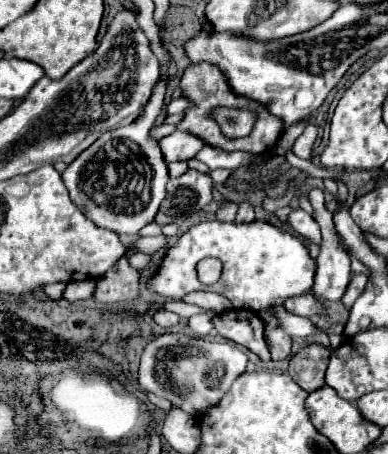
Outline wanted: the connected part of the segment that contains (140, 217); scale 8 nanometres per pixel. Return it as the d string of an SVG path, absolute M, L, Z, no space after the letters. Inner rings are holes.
M159 81L159 83L155 85L155 89L153 89L153 97L151 97L151 101L147 103L147 107L145 107L145 113L143 113L143 115L141 115L141 117L139 117L139 119L137 119L135 123L131 123L131 125L127 125L127 127L119 127L119 129L113 129L113 131L107 131L107 133L105 133L105 135L101 135L101 137L99 137L99 139L97 139L97 141L95 141L95 143L93 143L91 147L87 147L87 149L85 149L85 151L83 151L83 153L81 153L81 155L79 155L79 157L77 157L77 159L73 161L73 163L69 163L69 167L67 167L65 171L63 171L63 181L65 181L65 187L69 189L69 195L71 195L71 201L73 201L73 203L75 203L75 205L77 205L77 207L79 207L79 209L81 209L81 211L83 211L83 213L85 213L85 215L87 215L87 217L89 217L89 219L93 221L93 223L95 223L95 225L99 225L99 227L105 227L105 229L111 229L111 231L115 231L115 233L129 233L129 235L137 235L141 227L145 227L147 223L151 223L151 221L155 219L155 215L157 215L157 209L159 209L159 205L161 205L161 201L165 199L165 185L167 185L167 181L169 181L169 173L167 173L167 163L163 161L163 155L161 155L161 149L157 147L157 141L149 137L149 129L153 127L153 121L157 119L157 115L161 113L161 107L163 107L163 99L165 99L165 85L167 85L167 81ZM119 141L121 141L121 143L131 143L129 147L139 147L139 159L137 159L137 161L127 161L127 157L125 157L125 163L123 163L123 157L121 157L121 155L119 155L119 157L115 159L115 161L117 161L117 163L121 165L119 169L121 169L121 175L123 175L123 183L125 183L125 185L121 185L121 195L119 195L119 199L117 199L117 203L111 203L111 199L107 197L107 191L105 191L105 185L103 185L103 183L97 183L97 185L95 185L95 189L93 189L93 191L95 191L95 195L87 191L87 173L89 173L89 171L87 171L87 167L89 167L89 165L91 165L91 163L93 163L93 161L97 159L97 155L101 155L101 153L105 155L105 159L109 157L107 153L117 153L117 151L115 151L115 145L117 145Z

